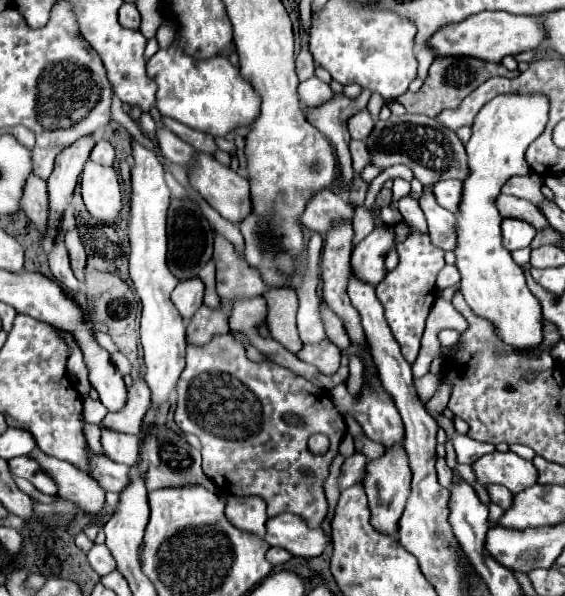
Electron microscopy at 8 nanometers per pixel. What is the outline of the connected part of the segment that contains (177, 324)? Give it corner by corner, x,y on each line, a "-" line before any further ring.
133,142
133,170
131,170
131,216
129,216
129,242
131,242
131,258
129,270
135,290
143,304
141,314
141,344
145,352
145,382
151,388
151,408
143,420
145,426
157,422
155,408
171,396
175,390
177,378
185,368
185,322
173,302
169,300
173,288
177,286
177,278
167,268
167,208
171,200
171,192
163,178
163,166
155,158
153,152

